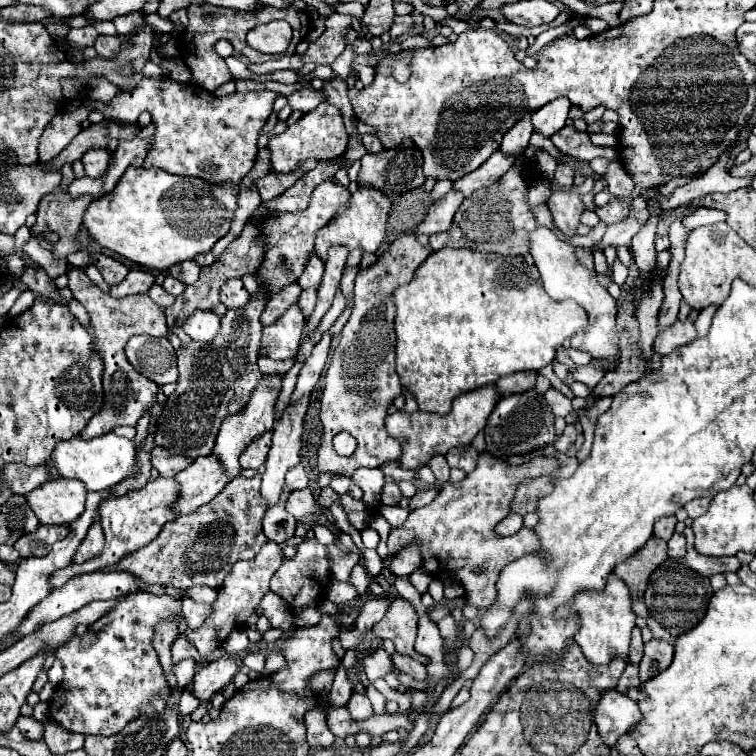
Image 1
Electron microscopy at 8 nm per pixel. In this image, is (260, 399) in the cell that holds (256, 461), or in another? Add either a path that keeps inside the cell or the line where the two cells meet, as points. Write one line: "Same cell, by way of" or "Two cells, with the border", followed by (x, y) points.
Two cells, with the border (242, 469), (239, 458), (245, 451), (245, 448), (255, 438), (259, 438), (265, 432), (272, 431)

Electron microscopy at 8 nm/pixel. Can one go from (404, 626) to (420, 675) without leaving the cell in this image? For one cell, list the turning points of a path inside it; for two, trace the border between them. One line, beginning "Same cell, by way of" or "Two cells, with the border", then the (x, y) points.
Two cells, with the border (396, 652), (400, 655), (409, 656), (426, 665)

